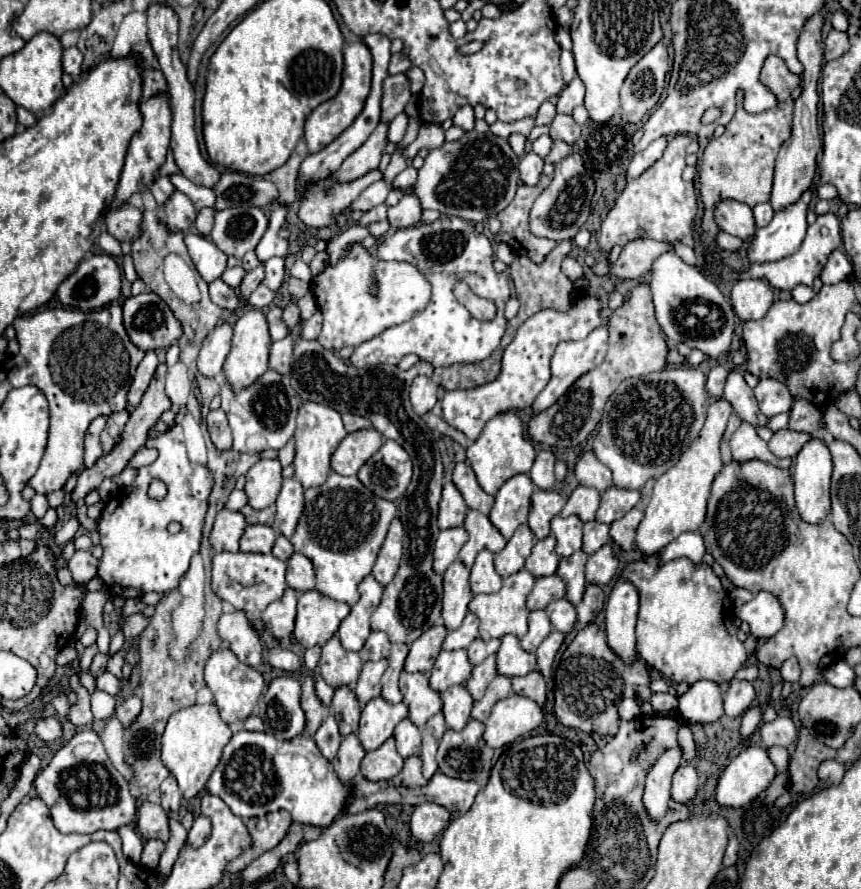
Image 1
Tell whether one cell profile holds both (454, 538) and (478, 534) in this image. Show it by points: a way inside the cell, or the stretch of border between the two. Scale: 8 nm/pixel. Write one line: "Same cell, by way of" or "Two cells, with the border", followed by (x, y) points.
Two cells, with the border (458, 558), (459, 551), (461, 551), (463, 545), (465, 545), (465, 543), (468, 541), (468, 533), (467, 531), (465, 531), (464, 526)

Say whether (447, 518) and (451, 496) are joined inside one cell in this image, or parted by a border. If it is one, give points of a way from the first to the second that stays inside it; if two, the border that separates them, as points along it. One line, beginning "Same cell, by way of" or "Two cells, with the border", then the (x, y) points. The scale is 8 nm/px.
Same cell, by way of (450, 509)

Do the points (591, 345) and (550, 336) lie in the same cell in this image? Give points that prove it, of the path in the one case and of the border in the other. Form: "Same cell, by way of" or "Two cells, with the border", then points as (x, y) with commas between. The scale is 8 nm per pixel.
Two cells, with the border (531, 410), (535, 399), (551, 380), (550, 362), (559, 343), (583, 340), (593, 329), (605, 325)

